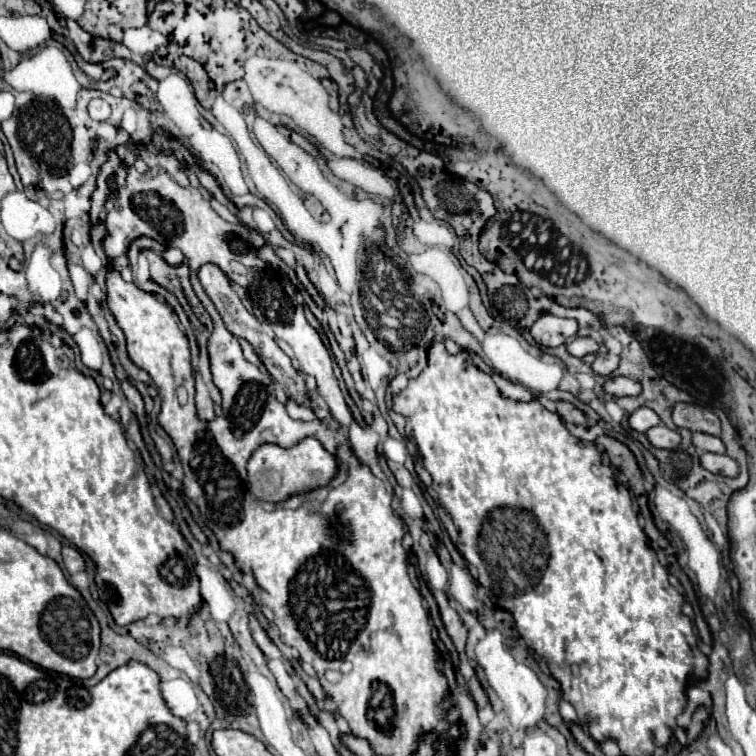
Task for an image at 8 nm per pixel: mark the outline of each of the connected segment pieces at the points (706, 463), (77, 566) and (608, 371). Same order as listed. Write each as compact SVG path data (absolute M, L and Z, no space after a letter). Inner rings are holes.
M702 454L700 464L712 474L722 474L728 478L738 476L738 464L726 454Z
M62 546L62 558L64 558L64 566L66 566L66 570L68 570L70 574L80 572L80 570L86 568L84 558L82 558L80 552L78 552L76 548L72 548L72 546Z
M606 354L606 356L596 356L596 360L594 360L594 364L592 364L592 370L596 372L596 374L600 374L600 376L612 376L614 374L614 370L618 368L618 364L620 364L620 356L616 356L616 354Z

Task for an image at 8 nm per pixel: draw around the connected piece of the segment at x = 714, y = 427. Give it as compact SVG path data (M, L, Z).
M680 402L674 406L672 418L678 428L688 428L690 432L704 432L710 436L720 436L720 420L708 408Z

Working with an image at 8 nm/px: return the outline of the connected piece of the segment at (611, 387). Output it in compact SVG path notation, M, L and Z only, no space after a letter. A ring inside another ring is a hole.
M612 376L604 382L604 392L608 396L614 396L614 398L624 398L624 396L638 396L640 394L640 384L632 378L624 378L624 376Z

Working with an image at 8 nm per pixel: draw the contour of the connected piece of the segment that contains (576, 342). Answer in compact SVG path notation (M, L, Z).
M576 336L576 338L572 338L572 340L566 344L566 348L568 348L568 354L572 354L572 356L576 356L576 358L582 358L582 356L586 356L586 354L598 352L598 342L592 340L592 338L580 338L580 336Z

